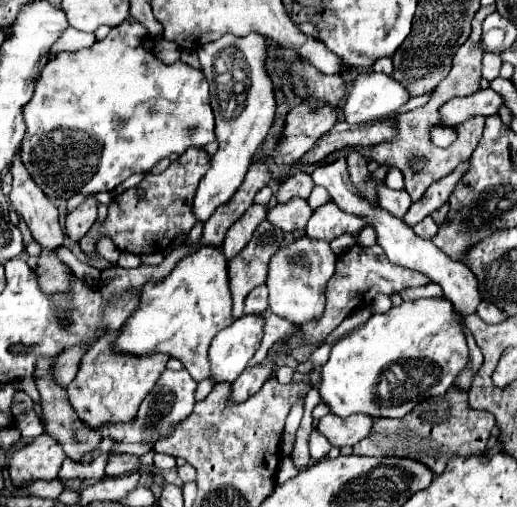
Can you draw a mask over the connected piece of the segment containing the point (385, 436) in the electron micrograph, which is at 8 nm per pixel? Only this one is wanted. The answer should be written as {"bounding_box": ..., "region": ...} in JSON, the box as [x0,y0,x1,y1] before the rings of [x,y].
{"bounding_box":[354,387,496,475],"region":[[[458,387],[442,397],[430,397],[418,403],[402,419],[374,419],[374,427],[366,439],[354,445],[356,455],[402,455],[430,467],[436,475],[444,471],[448,459],[460,455],[482,455],[490,439],[496,419],[490,411],[474,411],[468,407],[468,395]]]}

